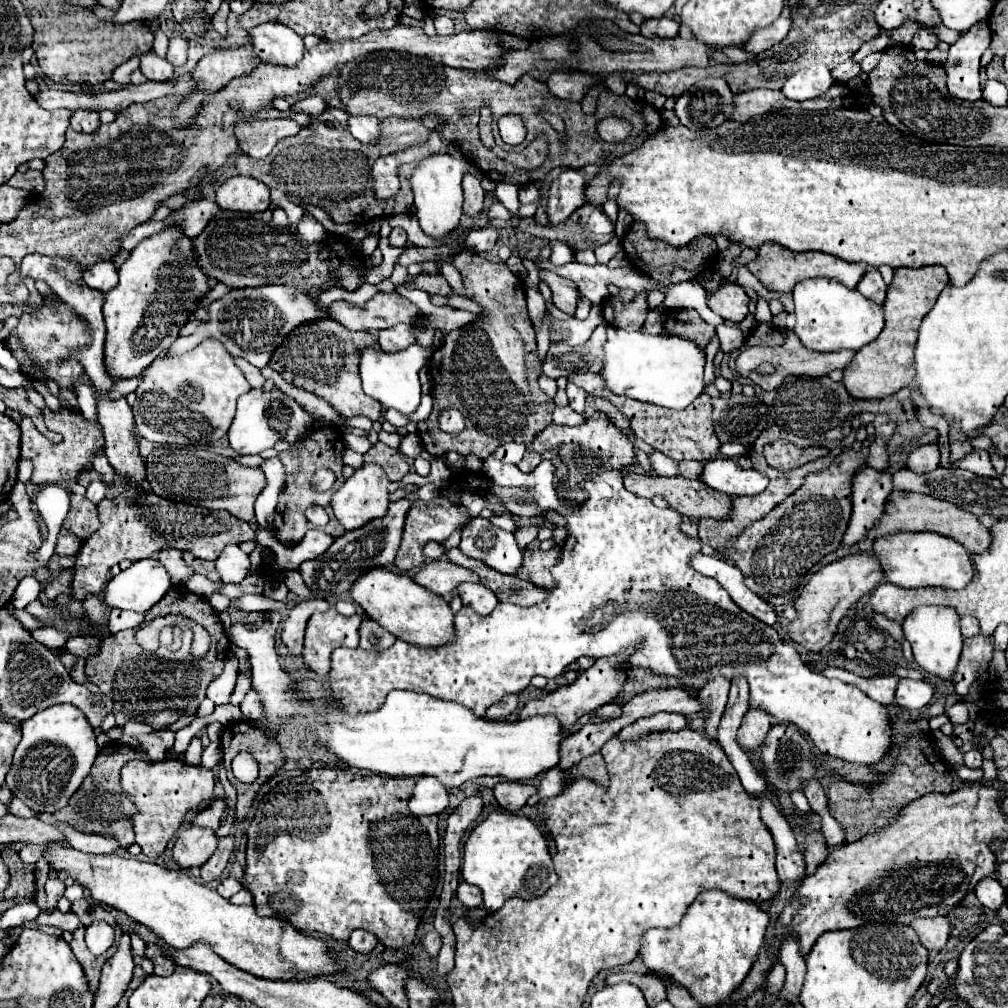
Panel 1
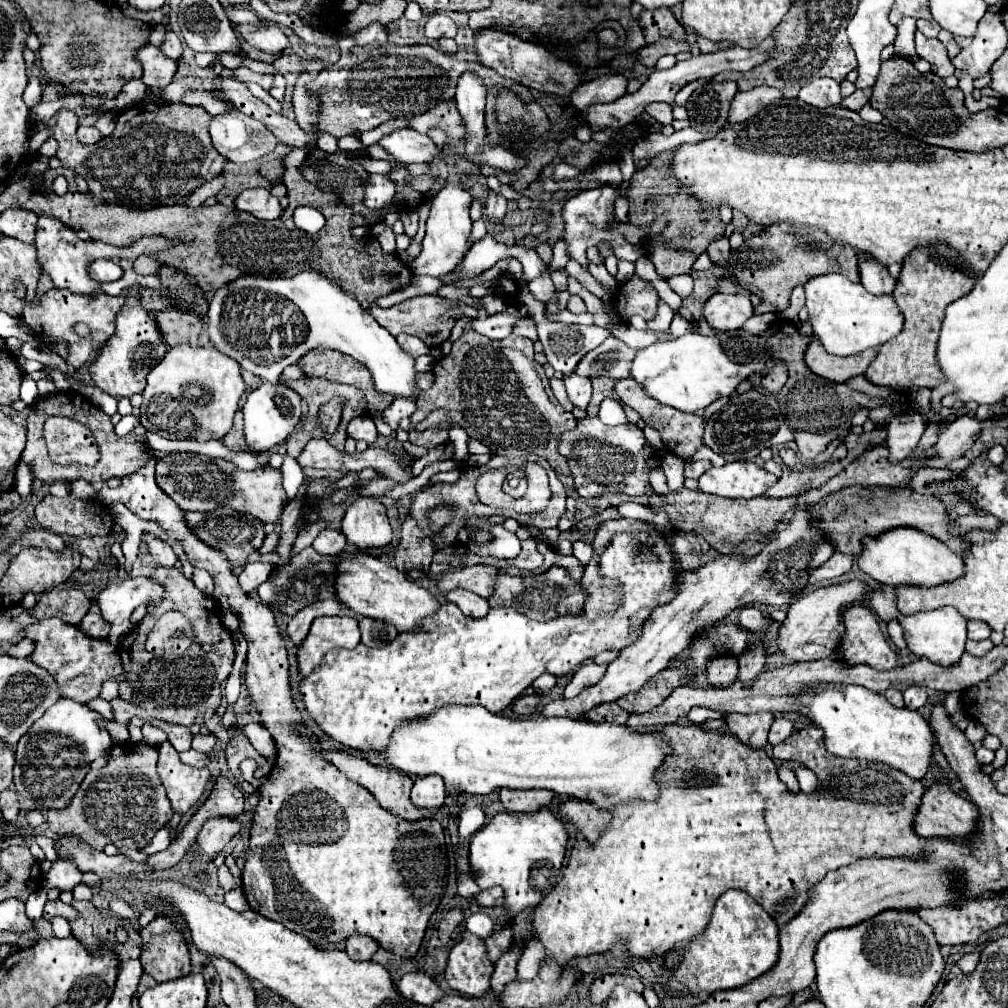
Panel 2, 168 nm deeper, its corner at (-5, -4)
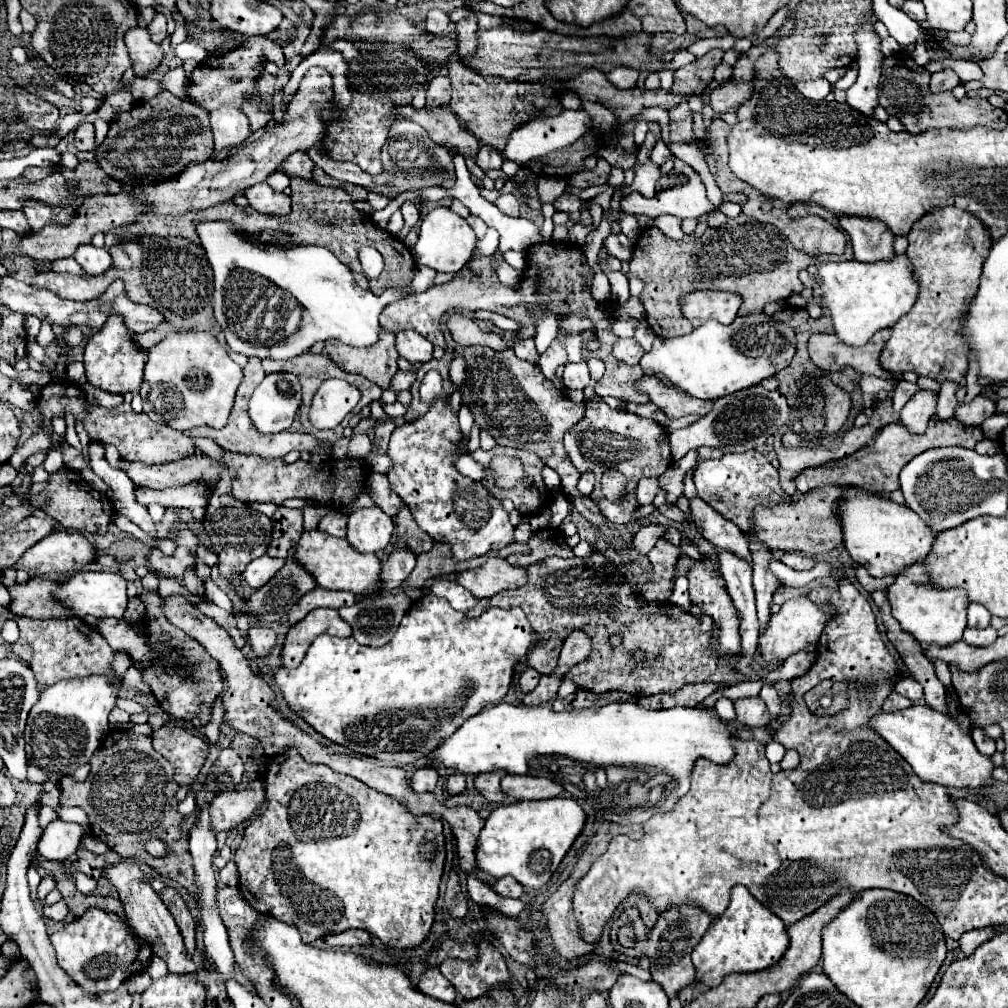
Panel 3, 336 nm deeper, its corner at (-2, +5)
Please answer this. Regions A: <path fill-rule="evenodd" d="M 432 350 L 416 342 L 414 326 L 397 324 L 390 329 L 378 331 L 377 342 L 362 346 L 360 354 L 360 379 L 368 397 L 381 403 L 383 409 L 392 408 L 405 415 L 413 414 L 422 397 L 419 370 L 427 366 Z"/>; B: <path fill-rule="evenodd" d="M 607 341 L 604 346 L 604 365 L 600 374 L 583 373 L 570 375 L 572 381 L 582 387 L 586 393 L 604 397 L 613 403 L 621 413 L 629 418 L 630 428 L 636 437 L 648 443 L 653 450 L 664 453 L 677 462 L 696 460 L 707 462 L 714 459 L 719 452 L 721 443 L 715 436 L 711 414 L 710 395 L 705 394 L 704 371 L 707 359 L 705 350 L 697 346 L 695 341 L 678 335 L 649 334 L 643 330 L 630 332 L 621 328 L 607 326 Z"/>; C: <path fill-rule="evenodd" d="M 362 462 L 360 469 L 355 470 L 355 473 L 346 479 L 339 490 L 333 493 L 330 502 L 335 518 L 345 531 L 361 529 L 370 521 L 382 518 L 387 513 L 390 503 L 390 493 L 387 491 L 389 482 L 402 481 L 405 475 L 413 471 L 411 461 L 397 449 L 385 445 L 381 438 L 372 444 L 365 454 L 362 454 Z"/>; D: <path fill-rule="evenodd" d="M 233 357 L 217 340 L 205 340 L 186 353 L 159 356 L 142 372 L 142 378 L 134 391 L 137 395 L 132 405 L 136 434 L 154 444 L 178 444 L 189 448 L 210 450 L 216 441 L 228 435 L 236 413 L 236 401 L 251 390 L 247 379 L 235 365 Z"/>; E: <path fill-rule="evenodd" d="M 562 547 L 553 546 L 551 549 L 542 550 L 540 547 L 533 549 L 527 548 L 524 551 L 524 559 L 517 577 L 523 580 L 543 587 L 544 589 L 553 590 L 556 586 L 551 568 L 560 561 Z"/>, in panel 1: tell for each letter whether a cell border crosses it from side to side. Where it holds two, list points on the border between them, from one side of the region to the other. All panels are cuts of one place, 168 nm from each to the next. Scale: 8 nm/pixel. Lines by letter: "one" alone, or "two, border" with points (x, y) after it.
A: two, border (378, 341), (378, 344), (388, 352), (407, 348), (415, 342)
B: two, border (600, 374), (606, 386), (616, 394), (676, 409), (685, 408), (703, 393)
C: two, border (363, 463), (377, 464), (390, 480)
D: one
E: one

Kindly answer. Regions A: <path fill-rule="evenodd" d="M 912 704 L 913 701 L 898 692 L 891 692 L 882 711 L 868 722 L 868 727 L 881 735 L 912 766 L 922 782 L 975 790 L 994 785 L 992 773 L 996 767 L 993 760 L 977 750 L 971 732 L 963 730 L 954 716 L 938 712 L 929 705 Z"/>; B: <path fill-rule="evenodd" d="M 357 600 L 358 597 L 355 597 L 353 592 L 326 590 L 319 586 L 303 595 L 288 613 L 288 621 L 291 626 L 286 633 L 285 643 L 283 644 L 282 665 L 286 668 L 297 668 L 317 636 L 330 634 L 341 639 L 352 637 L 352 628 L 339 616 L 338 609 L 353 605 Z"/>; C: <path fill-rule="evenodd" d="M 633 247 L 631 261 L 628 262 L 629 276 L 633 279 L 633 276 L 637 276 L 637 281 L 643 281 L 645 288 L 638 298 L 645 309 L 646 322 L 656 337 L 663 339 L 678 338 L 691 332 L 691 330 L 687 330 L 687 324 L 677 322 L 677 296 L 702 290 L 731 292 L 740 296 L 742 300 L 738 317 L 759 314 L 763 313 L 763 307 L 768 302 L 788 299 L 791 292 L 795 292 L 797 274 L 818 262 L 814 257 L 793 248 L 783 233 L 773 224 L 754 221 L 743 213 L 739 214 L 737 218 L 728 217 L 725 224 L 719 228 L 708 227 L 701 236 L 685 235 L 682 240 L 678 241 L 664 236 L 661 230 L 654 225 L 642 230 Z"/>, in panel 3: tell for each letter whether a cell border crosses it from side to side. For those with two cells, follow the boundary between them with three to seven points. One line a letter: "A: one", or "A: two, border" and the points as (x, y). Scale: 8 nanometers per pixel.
A: two, border (912, 705), (894, 711), (882, 711)
B: two, border (337, 610), (332, 607), (316, 607), (297, 623), (291, 625)
C: one

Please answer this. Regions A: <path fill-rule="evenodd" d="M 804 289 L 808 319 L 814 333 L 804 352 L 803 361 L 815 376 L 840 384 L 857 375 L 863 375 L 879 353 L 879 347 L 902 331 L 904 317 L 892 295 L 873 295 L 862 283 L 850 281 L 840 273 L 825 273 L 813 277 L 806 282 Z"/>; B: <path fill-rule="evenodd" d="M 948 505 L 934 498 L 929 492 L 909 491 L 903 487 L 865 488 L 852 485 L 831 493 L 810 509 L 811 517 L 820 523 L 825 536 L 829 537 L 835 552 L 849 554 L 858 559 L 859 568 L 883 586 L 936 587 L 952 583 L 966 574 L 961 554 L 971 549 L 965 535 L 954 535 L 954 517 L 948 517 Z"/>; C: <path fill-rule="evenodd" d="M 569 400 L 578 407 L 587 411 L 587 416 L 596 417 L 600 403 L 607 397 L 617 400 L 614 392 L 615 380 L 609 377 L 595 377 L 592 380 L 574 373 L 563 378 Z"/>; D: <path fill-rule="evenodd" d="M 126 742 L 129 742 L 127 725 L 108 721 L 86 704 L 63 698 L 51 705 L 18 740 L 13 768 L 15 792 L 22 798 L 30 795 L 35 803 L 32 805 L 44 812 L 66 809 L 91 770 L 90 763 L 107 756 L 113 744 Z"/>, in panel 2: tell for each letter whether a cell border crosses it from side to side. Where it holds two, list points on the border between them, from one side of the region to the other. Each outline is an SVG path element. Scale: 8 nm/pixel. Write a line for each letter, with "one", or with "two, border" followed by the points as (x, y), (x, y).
A: two, border (812, 337), (815, 337), (827, 352), (839, 356), (855, 354), (866, 348), (878, 348)
B: two, border (960, 554), (941, 540), (917, 528), (896, 526), (878, 536), (865, 537), (858, 558)
C: two, border (591, 380), (591, 395), (586, 409)
D: two, border (103, 718), (102, 724), (113, 743)

